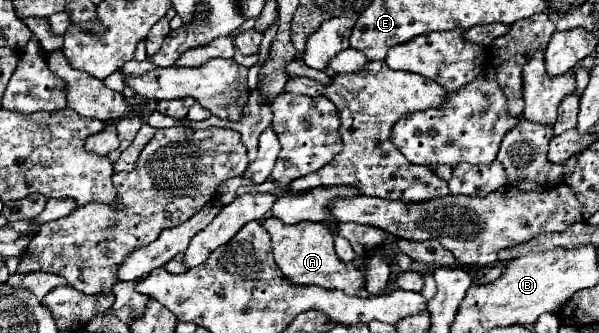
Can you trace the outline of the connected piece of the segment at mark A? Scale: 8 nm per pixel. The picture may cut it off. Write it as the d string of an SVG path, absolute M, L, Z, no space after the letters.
M276 217L264 219L264 229L272 237L272 253L274 261L282 269L284 277L298 285L318 285L324 289L340 289L346 295L358 295L364 289L366 279L362 277L356 263L344 263L334 251L334 235L324 223L306 223L300 221L296 225L286 225Z

